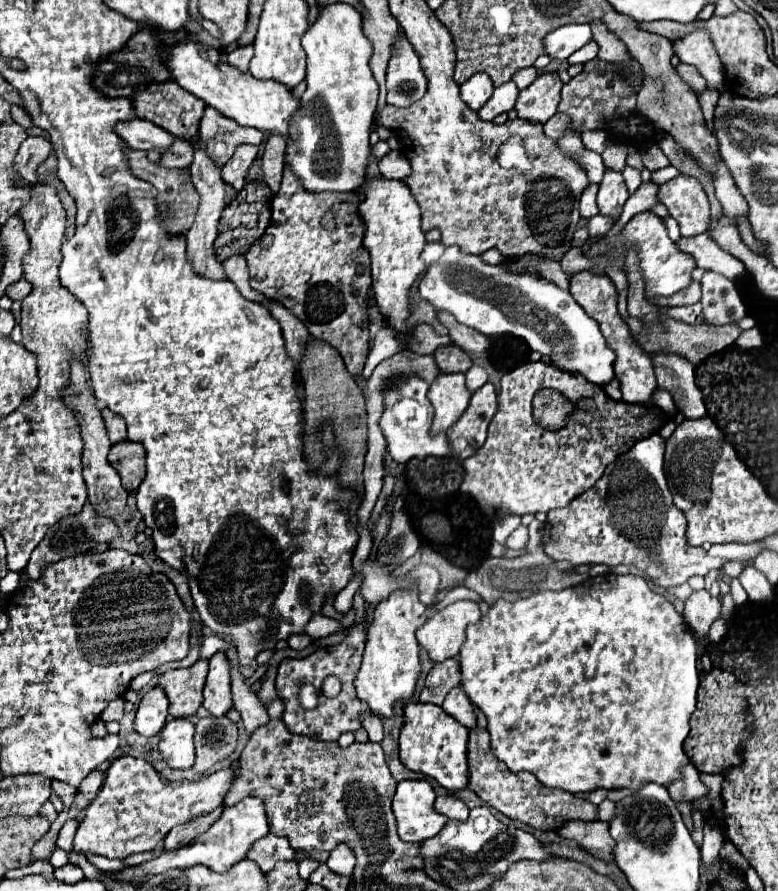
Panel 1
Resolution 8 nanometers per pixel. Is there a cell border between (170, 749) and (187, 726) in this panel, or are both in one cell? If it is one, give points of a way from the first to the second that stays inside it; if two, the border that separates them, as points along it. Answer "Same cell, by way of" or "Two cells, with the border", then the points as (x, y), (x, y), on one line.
Same cell, by way of (170, 742)

